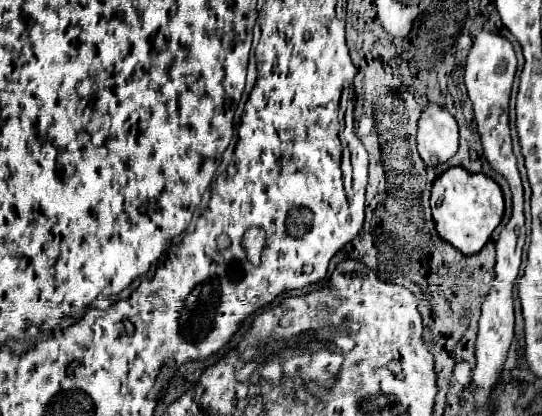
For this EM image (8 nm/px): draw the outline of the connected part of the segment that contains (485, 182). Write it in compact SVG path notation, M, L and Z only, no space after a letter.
M450 167L436 177L436 183L432 183L430 207L438 235L464 255L474 255L486 245L492 231L500 225L504 215L504 197L496 181L484 173L470 173L464 167Z

